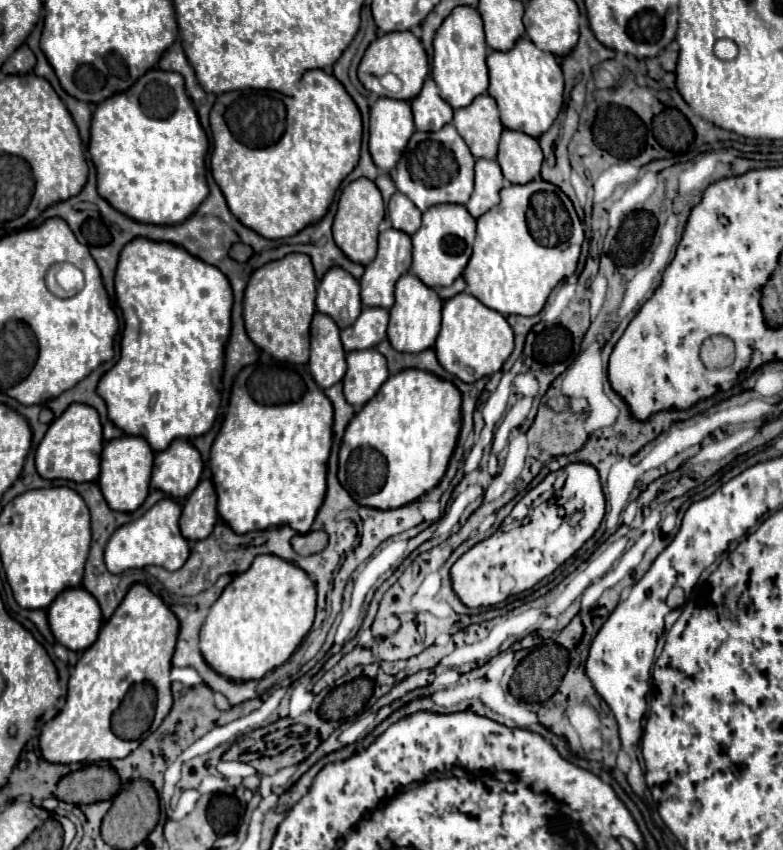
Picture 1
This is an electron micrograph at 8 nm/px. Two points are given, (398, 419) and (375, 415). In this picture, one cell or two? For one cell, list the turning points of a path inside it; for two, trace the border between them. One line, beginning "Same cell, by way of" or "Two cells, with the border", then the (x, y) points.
Same cell, by way of (386, 419)

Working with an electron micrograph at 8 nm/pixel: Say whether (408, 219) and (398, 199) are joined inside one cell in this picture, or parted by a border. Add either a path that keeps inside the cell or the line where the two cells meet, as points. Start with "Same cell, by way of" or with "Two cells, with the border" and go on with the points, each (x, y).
Same cell, by way of (400, 210)

